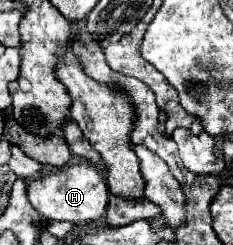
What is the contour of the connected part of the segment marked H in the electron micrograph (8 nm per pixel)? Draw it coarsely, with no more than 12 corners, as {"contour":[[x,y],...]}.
{"contour":[[74,162],[28,184],[44,220],[84,226],[104,214],[108,188]]}

